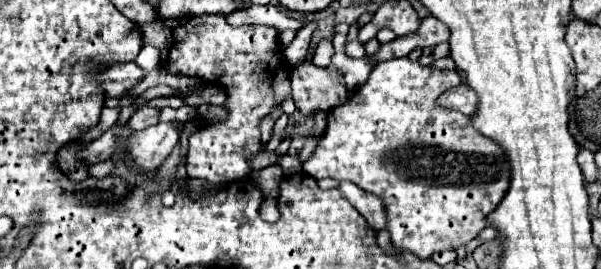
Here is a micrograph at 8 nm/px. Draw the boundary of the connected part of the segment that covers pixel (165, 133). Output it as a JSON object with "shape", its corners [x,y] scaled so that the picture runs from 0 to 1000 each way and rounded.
{"shape":[[[265,454],[215,513],[215,595],[238,639],[258,639],[298,528],[298,468],[291,454]]]}

